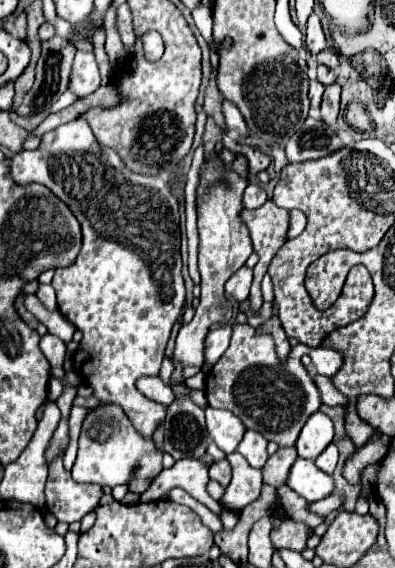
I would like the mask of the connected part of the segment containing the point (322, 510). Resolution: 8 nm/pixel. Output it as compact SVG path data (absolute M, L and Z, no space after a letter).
M330 495L330 497L322 499L322 501L310 503L310 509L312 509L314 513L318 513L318 515L328 515L328 513L340 509L342 503L344 503L344 497L342 497L342 495Z

